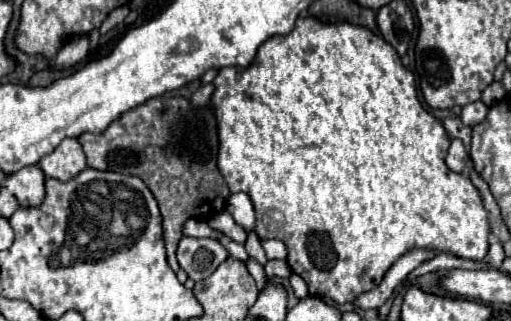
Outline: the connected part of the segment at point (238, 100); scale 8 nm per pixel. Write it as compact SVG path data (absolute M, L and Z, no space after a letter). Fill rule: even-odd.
M301 16L295 22L295 28L287 36L273 36L265 40L255 60L247 68L221 68L213 80L215 92L211 96L213 114L217 118L217 134L219 134L219 154L217 154L217 166L229 186L231 192L247 192L255 212L257 212L257 226L255 232L261 240L267 238L279 238L287 244L289 256L287 264L289 268L299 274L307 286L309 294L325 300L333 300L335 304L353 302L363 292L373 290L383 280L385 272L393 266L393 262L403 256L411 248L433 248L439 252L453 252L463 258L483 260L489 248L489 222L487 212L483 208L479 190L473 186L469 178L463 174L455 174L445 164L445 154L449 150L451 138L447 136L443 124L433 118L417 98L415 88L415 76L409 68L401 64L399 54L385 42L381 36L377 36L371 30L365 30L365 26L353 26L351 22L335 22L335 24L323 24L317 22L317 18ZM269 213L269 221L263 221L263 216Z

